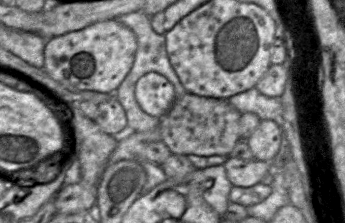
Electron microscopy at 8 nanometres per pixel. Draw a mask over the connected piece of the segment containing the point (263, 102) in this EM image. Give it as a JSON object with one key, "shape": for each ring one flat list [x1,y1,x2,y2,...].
{"shape":[[253,87,247,91,229,97,228,102,239,112,252,112,261,120,272,120,282,129,283,127,283,106,279,98,268,97]]}

